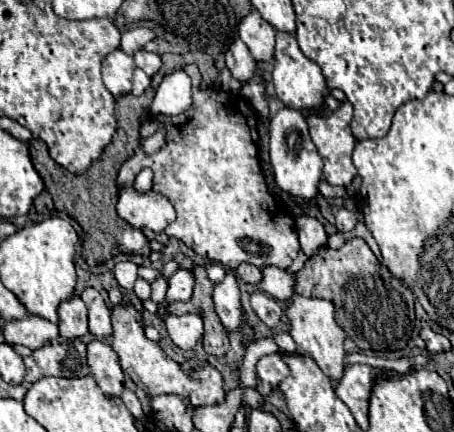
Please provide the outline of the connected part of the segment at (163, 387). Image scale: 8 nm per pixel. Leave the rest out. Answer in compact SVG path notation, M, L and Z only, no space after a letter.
M118 305L112 309L112 325L114 325L114 333L112 333L112 349L118 353L120 365L122 369L130 375L130 379L144 389L150 395L180 395L184 399L188 399L188 403L192 407L204 407L204 405L218 405L224 401L224 381L222 375L216 367L212 367L208 363L208 367L200 367L200 373L184 373L182 367L172 361L158 343L150 341L144 335L142 329L142 315L136 307L124 307Z

